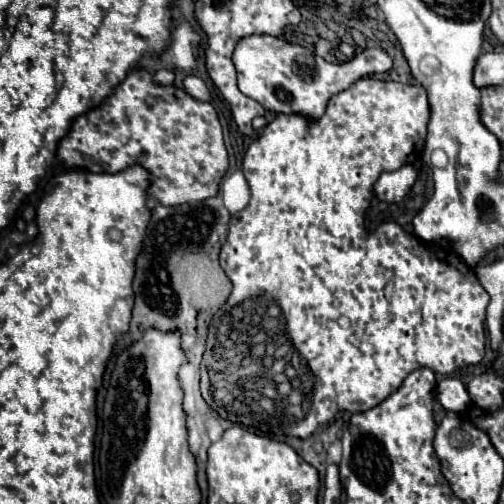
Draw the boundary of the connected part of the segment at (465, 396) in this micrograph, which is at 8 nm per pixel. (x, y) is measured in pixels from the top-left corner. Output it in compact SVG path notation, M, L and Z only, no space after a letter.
M443 379L437 383L435 399L443 405L445 411L463 411L471 399L465 385L459 379Z

